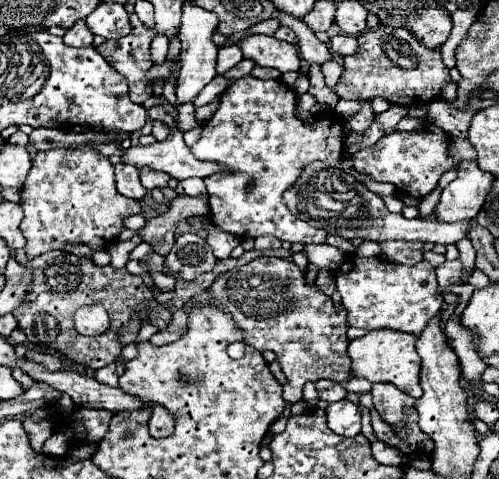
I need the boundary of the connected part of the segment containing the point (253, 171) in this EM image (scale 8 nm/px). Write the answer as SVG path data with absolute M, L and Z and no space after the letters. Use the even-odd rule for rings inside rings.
M251 73L233 81L219 97L215 115L203 123L201 139L191 147L193 155L213 161L221 171L205 177L211 221L237 237L273 235L289 243L325 243L327 233L291 215L281 195L287 191L303 167L321 161L327 167L343 163L343 123L337 115L319 115L311 121L295 117L297 95L279 79L257 79ZM253 185L247 193L245 187Z

